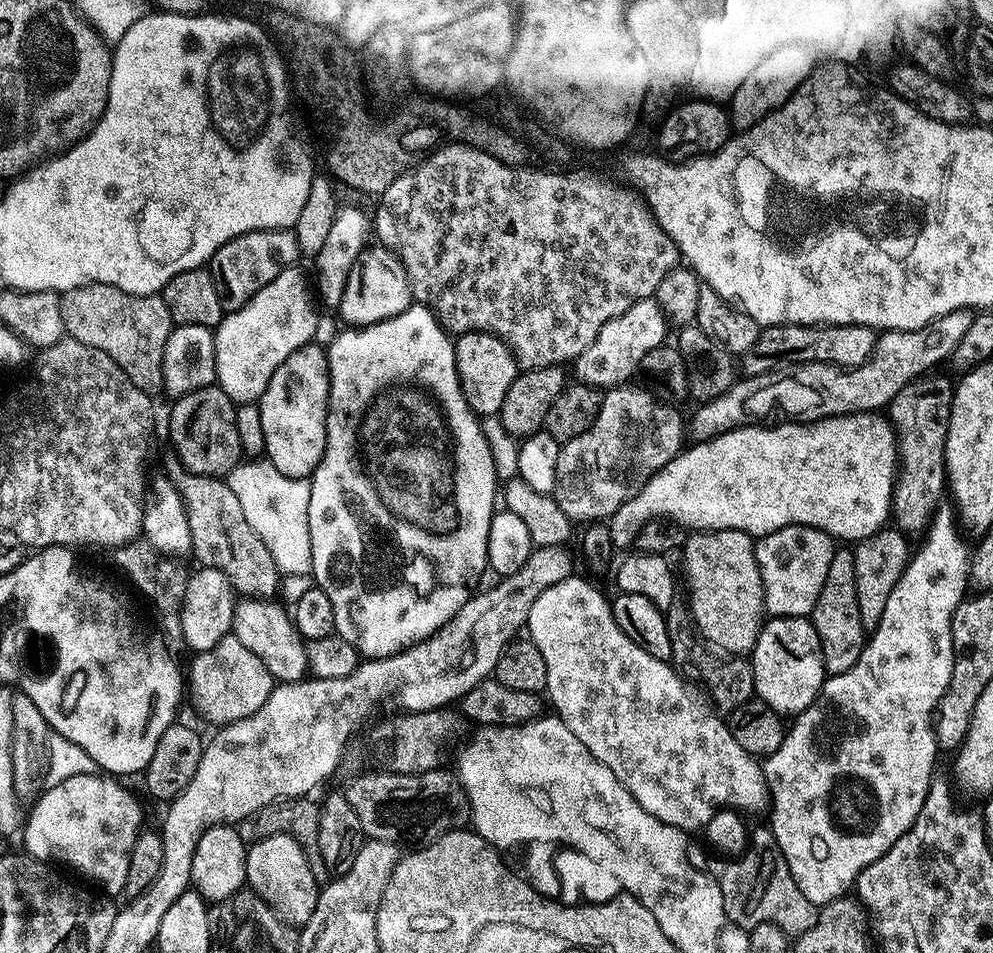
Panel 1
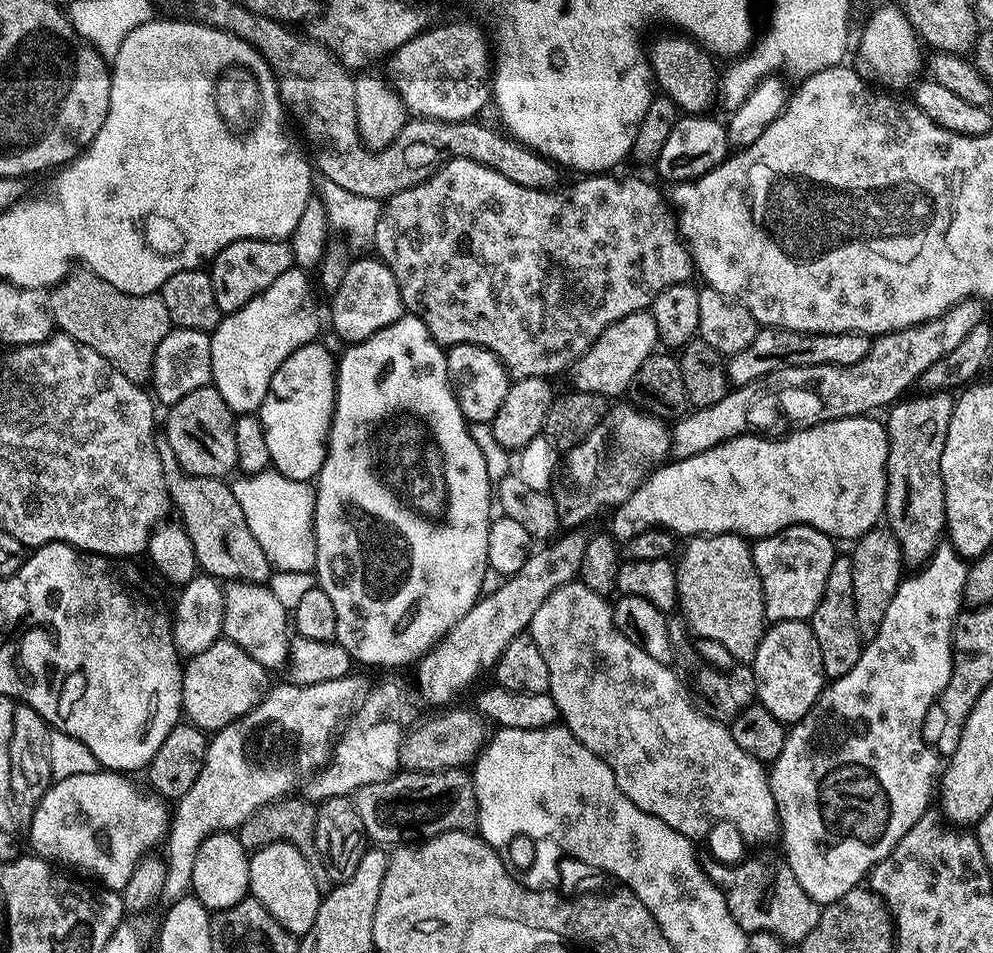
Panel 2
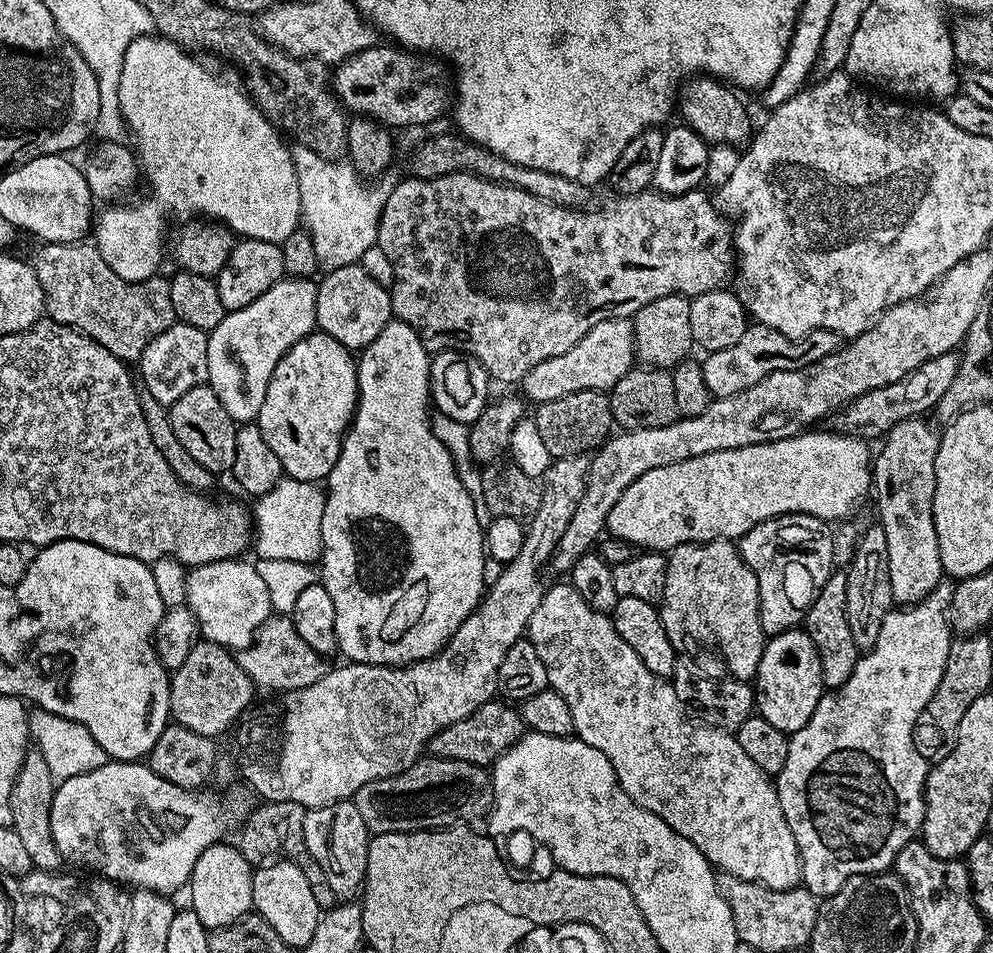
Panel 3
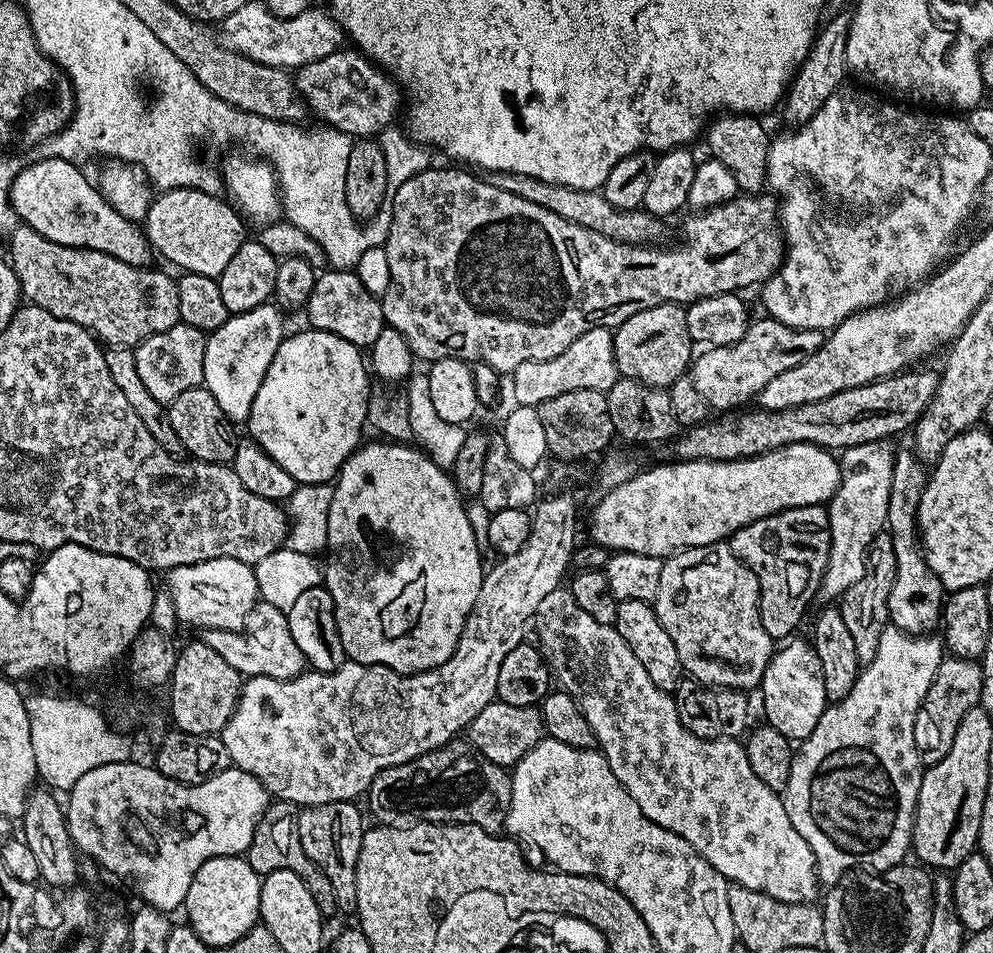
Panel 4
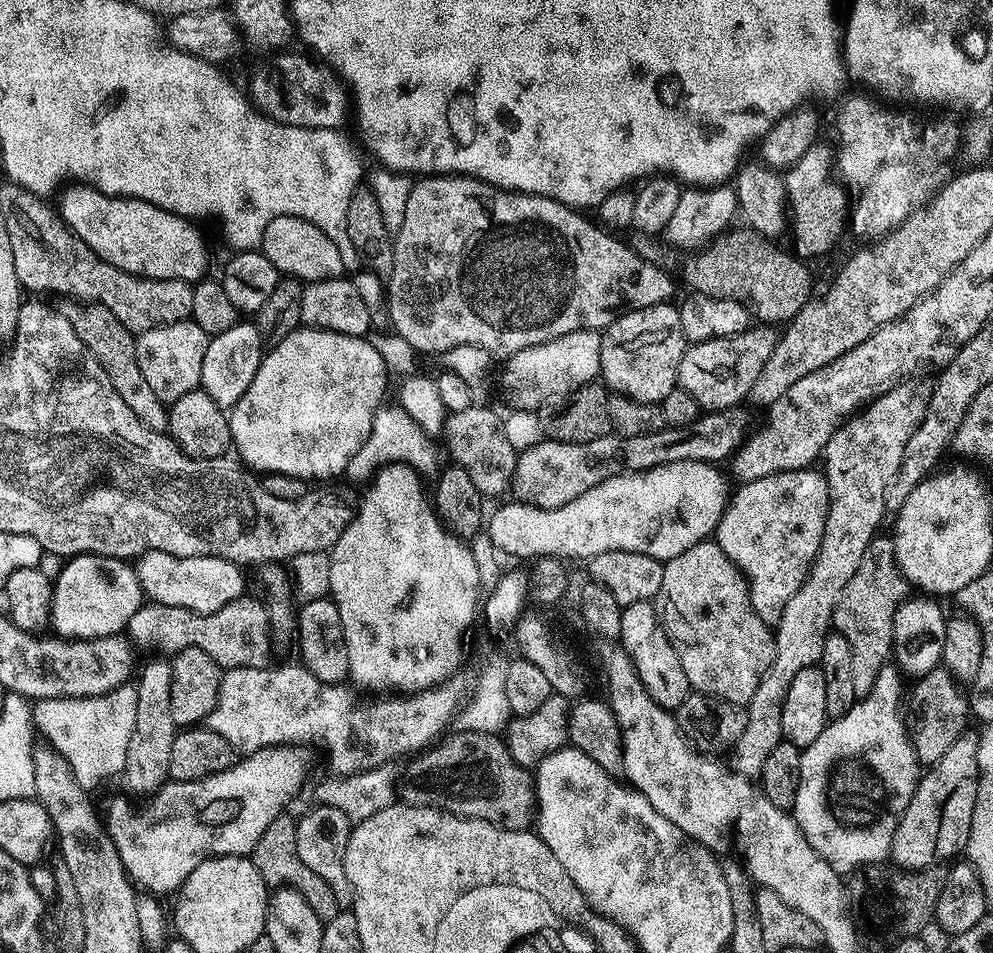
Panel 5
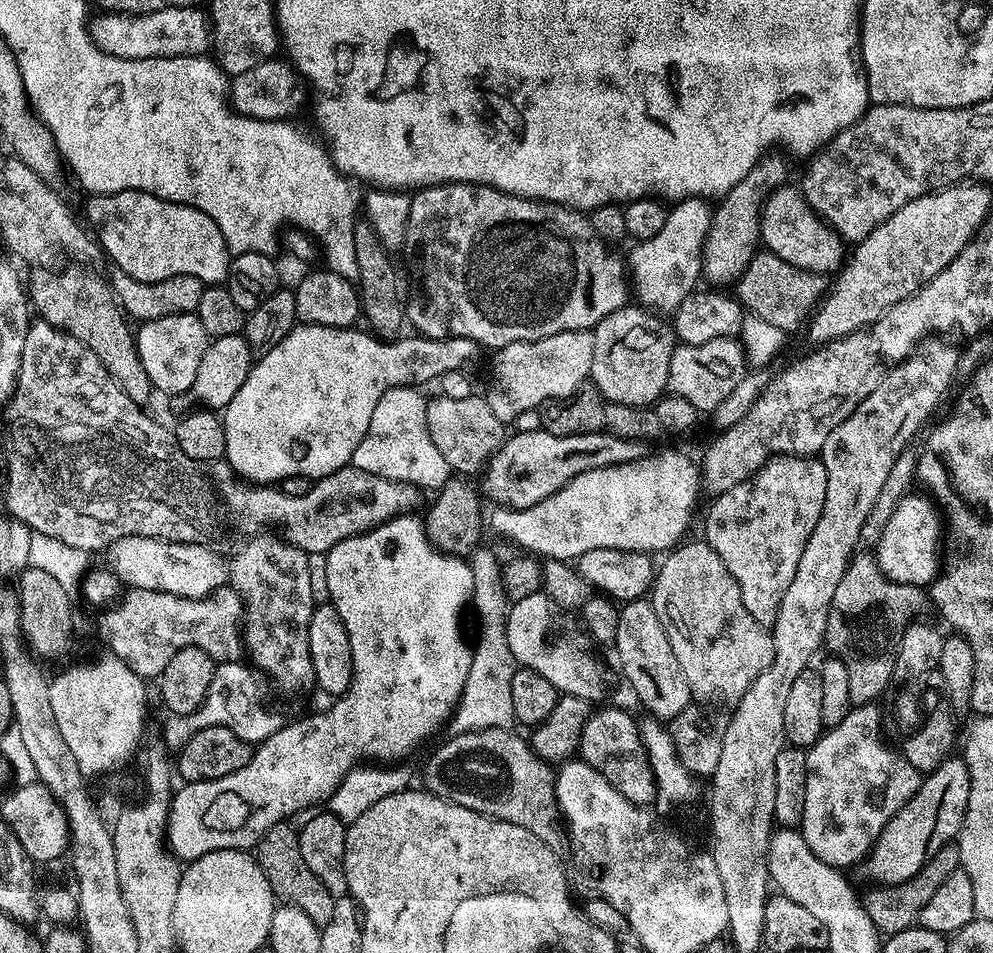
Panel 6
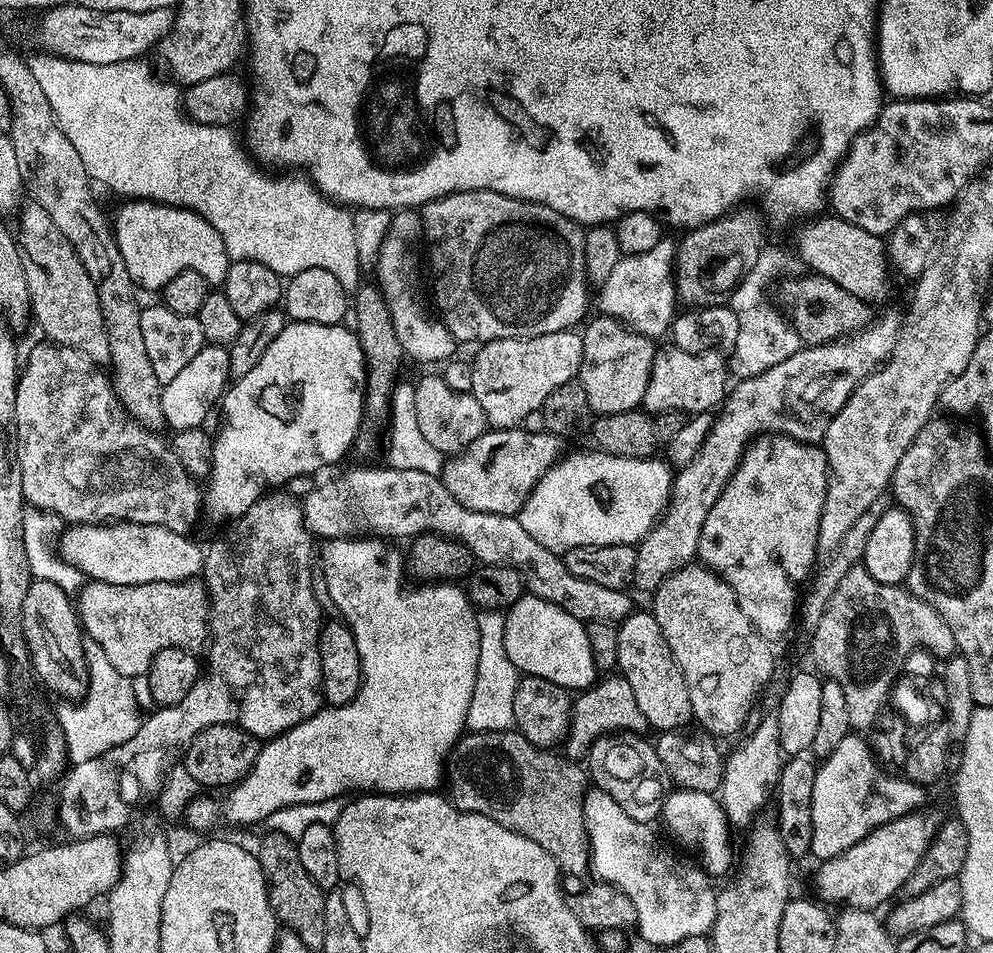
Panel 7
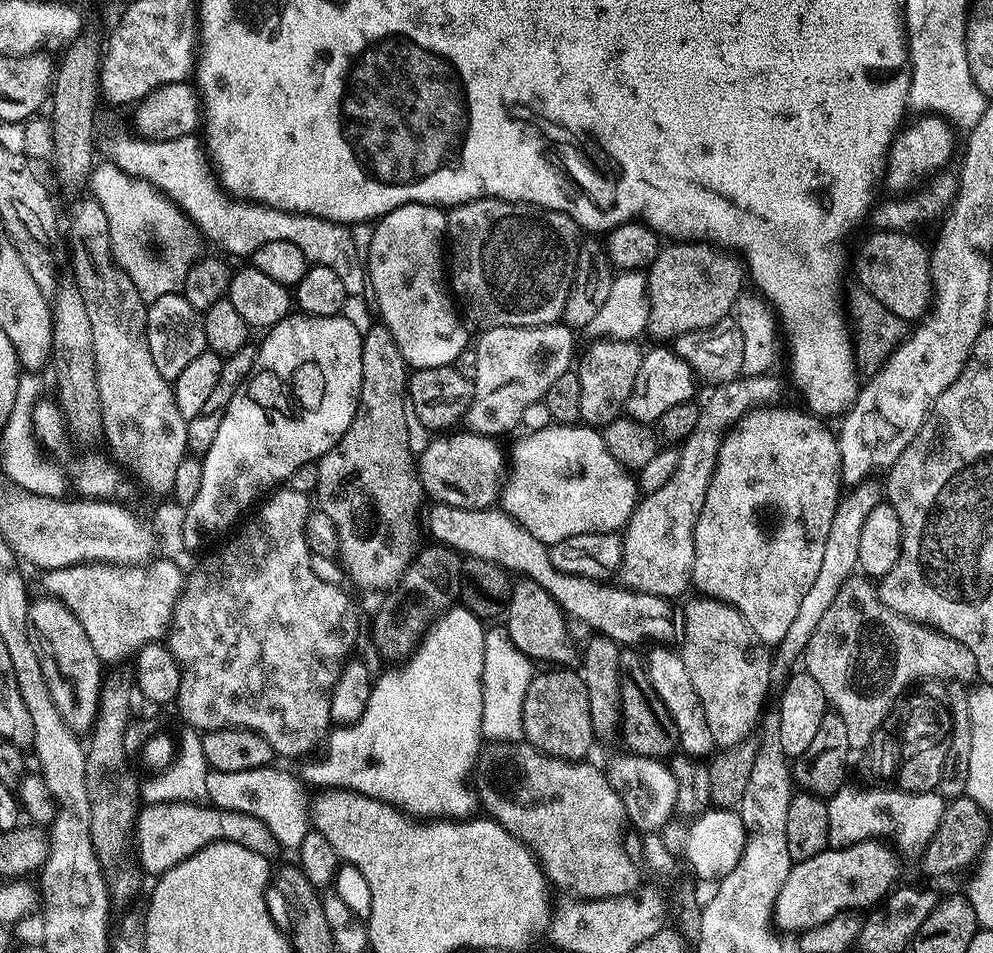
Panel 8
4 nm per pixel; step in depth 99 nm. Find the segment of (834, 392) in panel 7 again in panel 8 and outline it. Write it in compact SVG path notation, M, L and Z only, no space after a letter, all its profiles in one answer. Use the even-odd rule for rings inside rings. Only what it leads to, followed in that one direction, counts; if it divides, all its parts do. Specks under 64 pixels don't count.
M772 374L760 376L741 375L734 380L725 380L717 383L716 388L700 404L698 422L694 430L679 445L680 458L677 469L664 486L645 495L632 512L632 518L626 525L623 533L624 563L622 565L623 583L634 592L645 592L651 596L683 597L684 591L692 584L692 567L694 566L694 526L698 522L698 514L702 510L702 502L706 502L706 490L710 486L710 478L716 469L716 459L720 453L720 444L727 436L729 429L748 412L756 408L763 408L773 403L776 396L776 380Z

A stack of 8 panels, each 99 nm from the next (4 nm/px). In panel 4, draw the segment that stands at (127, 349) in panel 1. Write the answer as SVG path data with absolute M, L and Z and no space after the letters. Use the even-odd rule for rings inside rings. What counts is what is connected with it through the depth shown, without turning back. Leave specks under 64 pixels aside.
M23 222L10 235L10 242L10 263L20 280L23 299L88 329L105 345L135 346L181 323L176 280L155 272L152 266L127 265L98 250L58 245Z

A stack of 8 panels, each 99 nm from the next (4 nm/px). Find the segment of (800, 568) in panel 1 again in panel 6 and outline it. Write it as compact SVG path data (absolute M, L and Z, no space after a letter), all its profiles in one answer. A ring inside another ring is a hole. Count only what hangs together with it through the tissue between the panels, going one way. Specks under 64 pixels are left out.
M773 456L746 482L734 486L734 490L726 490L720 496L711 501L712 505L708 508L708 513L704 516L703 539L712 547L714 554L722 558L726 570L734 574L734 582L738 582L738 590L742 590L742 602L746 602L746 610L754 614L754 618L763 628L771 629L772 623L776 621L778 606L782 606L782 594L786 594L794 574L798 571L798 562L802 559L802 550L806 550L806 542L810 534L814 534L814 526L818 523L818 518L822 514L822 502L826 502L826 466L823 460L810 456Z

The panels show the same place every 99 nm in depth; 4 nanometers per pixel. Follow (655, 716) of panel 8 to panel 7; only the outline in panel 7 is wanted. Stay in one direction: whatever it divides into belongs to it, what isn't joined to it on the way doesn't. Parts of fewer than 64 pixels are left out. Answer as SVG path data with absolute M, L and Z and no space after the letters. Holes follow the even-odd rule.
M608 674L592 687L583 689L573 699L568 734L562 741L563 755L569 761L580 762L585 759L586 746L598 738L617 732L644 734L649 728L646 714L642 714L642 706L638 698L634 698L634 690L630 690L630 682L626 682L626 678L619 674Z

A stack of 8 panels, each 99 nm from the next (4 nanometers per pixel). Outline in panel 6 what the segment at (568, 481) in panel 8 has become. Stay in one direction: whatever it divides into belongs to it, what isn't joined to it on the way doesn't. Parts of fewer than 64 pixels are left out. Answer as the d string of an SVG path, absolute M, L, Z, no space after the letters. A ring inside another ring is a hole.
M668 448L665 452L656 452L653 454L646 454L640 460L635 460L634 462L626 462L625 464L619 464L618 466L606 466L605 468L595 468L594 470L588 470L586 474L578 474L578 478L574 478L572 481L569 482L566 486L562 488L562 490L558 490L551 496L550 498L546 498L542 502L538 502L538 506L530 506L529 508L513 508L511 510L500 506L495 509L496 513L493 516L490 516L490 528L497 532L500 536L509 536L510 539L513 540L514 543L517 544L517 549L523 550L525 553L528 554L535 554L537 557L540 558L547 558L549 560L563 560L565 562L572 562L575 561L577 556L581 556L582 554L586 554L586 550L630 550L631 552L646 552L649 554L657 554L656 552L660 552L659 554L667 553L669 550L677 547L689 535L688 527L692 524L692 515L696 512L696 499L702 496L702 472L701 469L698 467L697 461L696 464L694 461L691 460L690 457L687 456L684 452L675 452L674 449Z

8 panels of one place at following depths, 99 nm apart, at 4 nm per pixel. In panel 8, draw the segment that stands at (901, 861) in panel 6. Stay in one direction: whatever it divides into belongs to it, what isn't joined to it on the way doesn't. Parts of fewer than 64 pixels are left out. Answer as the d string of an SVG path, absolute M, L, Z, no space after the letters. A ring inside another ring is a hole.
M873 838L860 840L848 848L829 847L822 854L814 854L814 858L793 863L790 874L778 894L774 917L777 929L784 934L787 932L798 934L834 918L839 912L851 912L861 910L860 908L868 910L879 905L884 897L897 887L896 879L900 876L900 860L896 854L898 855L898 852L895 847L889 846L883 839Z

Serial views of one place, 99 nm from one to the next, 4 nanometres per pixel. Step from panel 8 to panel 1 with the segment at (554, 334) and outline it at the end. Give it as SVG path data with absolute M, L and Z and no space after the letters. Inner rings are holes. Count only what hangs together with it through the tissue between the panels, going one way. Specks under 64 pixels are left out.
M655 298L634 302L626 314L618 314L618 318L610 318L606 326L582 350L582 354L574 361L574 368L578 372L577 379L581 384L593 384L598 389L607 390L618 388L622 384L627 384L633 379L632 375L640 372L640 363L650 350L654 350L660 344L665 343L664 336L670 329L670 320L665 313L663 306Z

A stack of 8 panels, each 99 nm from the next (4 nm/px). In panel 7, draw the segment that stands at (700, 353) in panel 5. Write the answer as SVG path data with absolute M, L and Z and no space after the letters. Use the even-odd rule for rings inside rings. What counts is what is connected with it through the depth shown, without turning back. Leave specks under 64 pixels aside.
M675 346L667 347L661 347L654 358L654 366L650 370L650 382L646 386L646 394L644 395L643 411L649 414L658 412L695 414L719 409L730 388L730 364L725 353L723 351L703 352L699 356L698 354L690 354L690 350L682 350Z

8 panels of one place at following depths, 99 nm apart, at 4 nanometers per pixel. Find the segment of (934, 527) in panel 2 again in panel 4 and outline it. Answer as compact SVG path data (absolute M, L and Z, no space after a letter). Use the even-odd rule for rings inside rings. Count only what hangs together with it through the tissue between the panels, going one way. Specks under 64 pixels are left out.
M897 451L894 458L894 478L890 482L890 506L888 507L888 523L886 531L892 535L894 542L894 562L896 577L894 586L890 586L888 599L888 619L891 627L922 636L933 631L932 628L941 623L946 593L942 582L938 582L938 574L930 570L920 547L920 529L916 527L918 502L922 498L922 490L928 481L929 469L923 460L916 457L915 451Z

